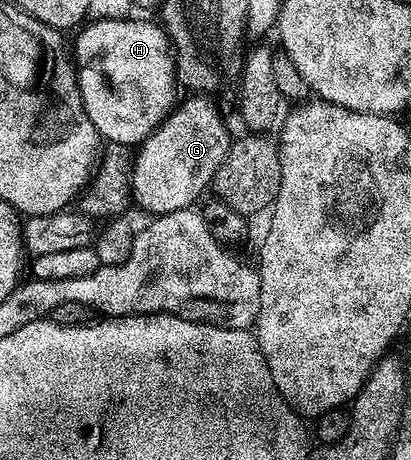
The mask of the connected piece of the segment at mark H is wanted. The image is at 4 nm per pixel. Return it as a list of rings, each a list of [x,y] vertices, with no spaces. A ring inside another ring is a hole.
[[[134,19],[96,20],[87,23],[77,33],[79,36],[75,38],[74,44],[72,40],[72,56],[80,62],[76,71],[82,105],[88,118],[92,118],[92,126],[96,126],[98,135],[103,141],[112,144],[138,146],[174,111],[180,85],[176,79],[176,56],[165,28],[155,21],[153,24],[150,20]]]

